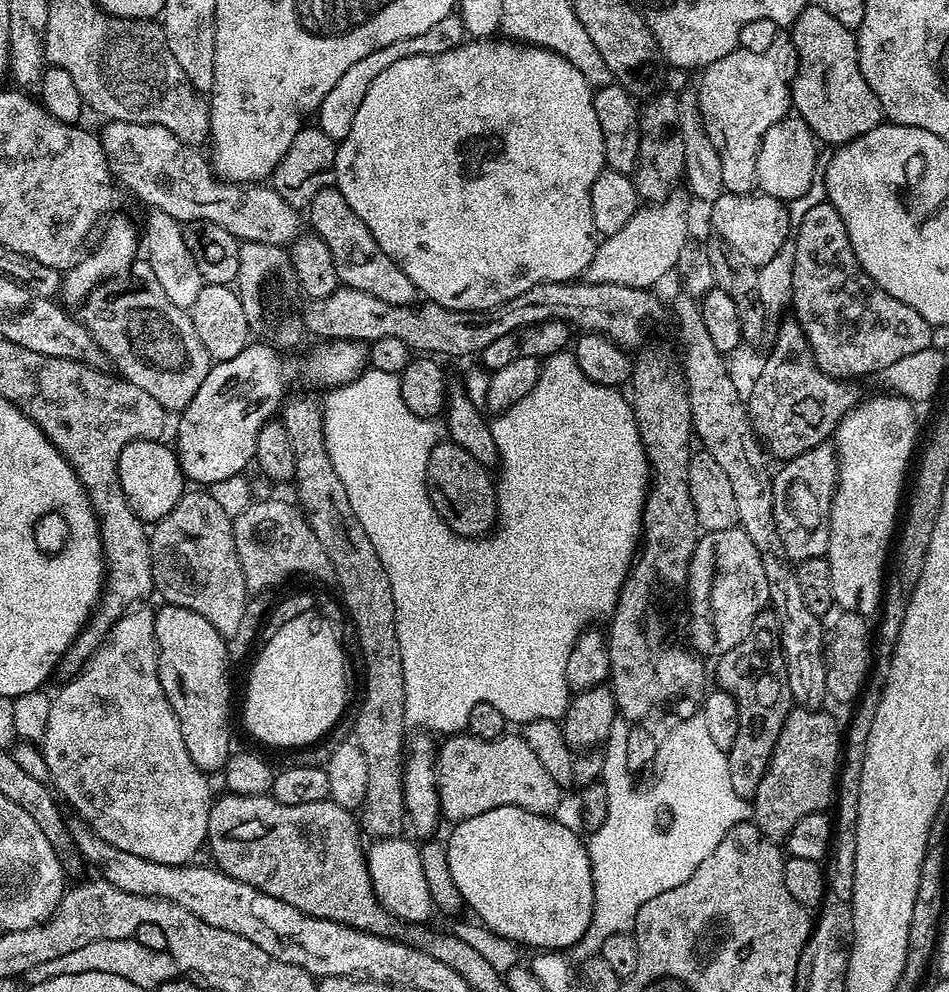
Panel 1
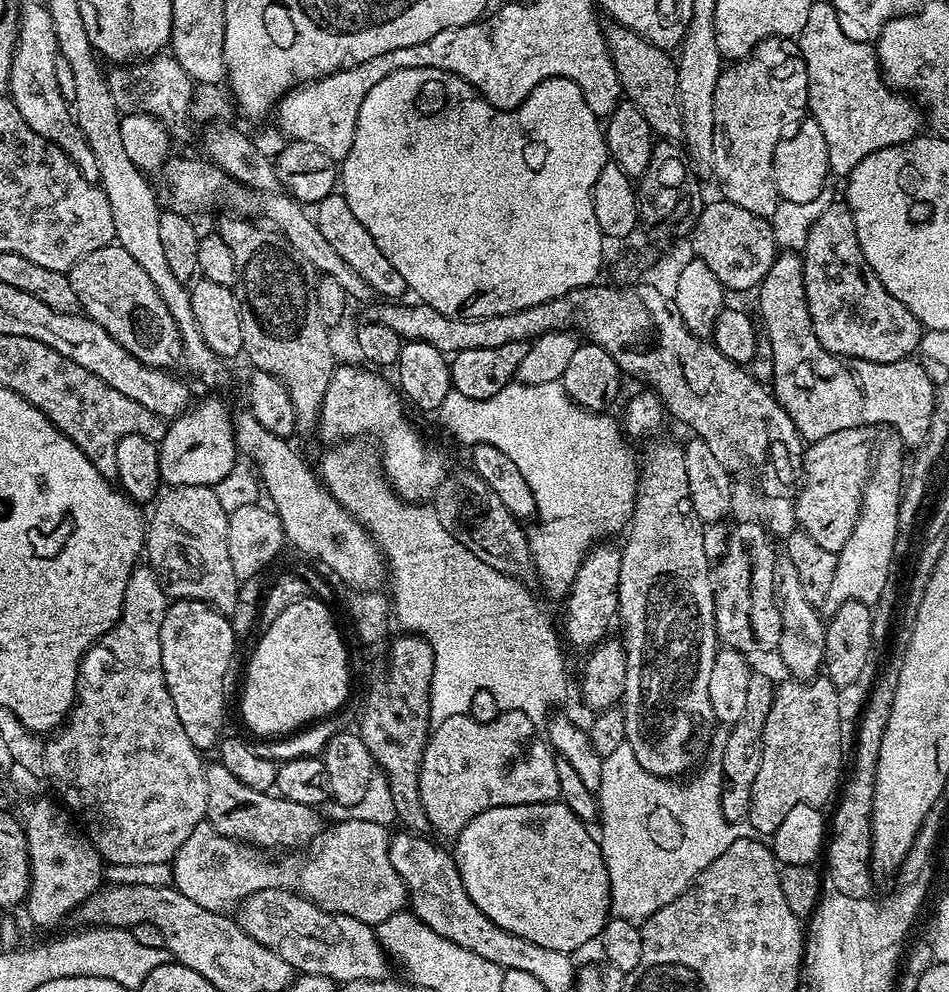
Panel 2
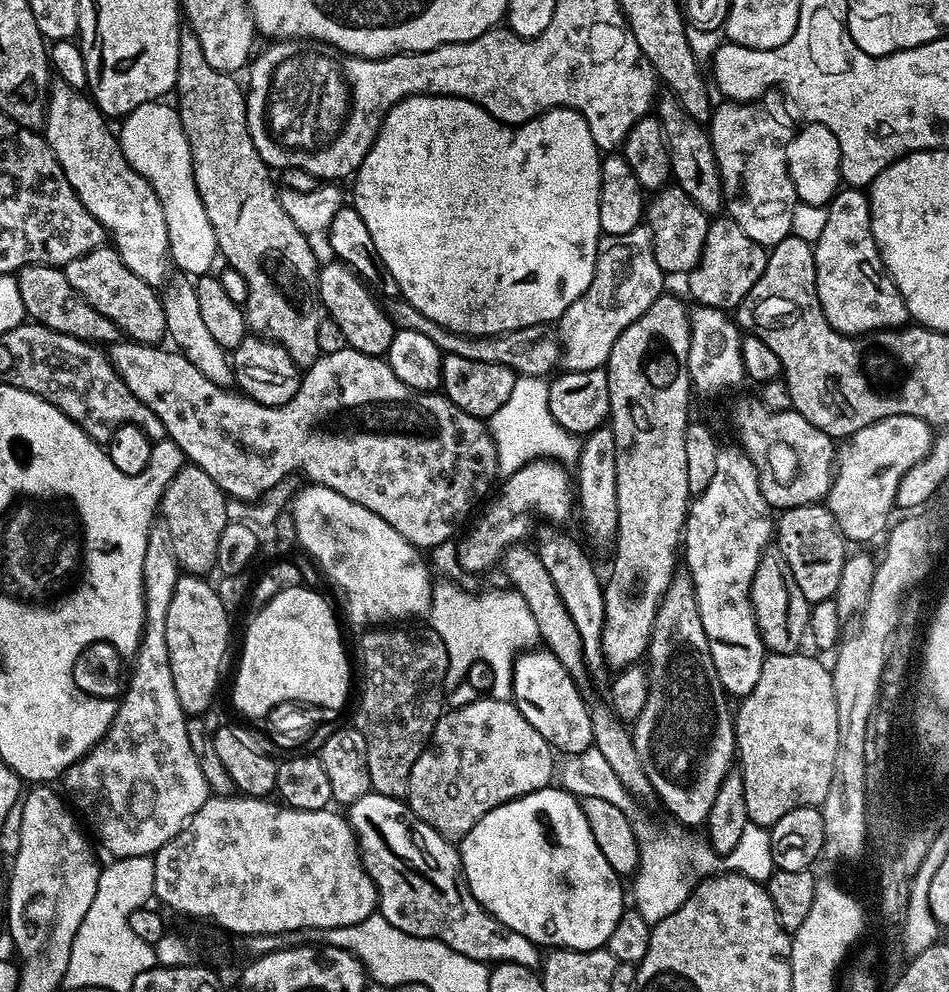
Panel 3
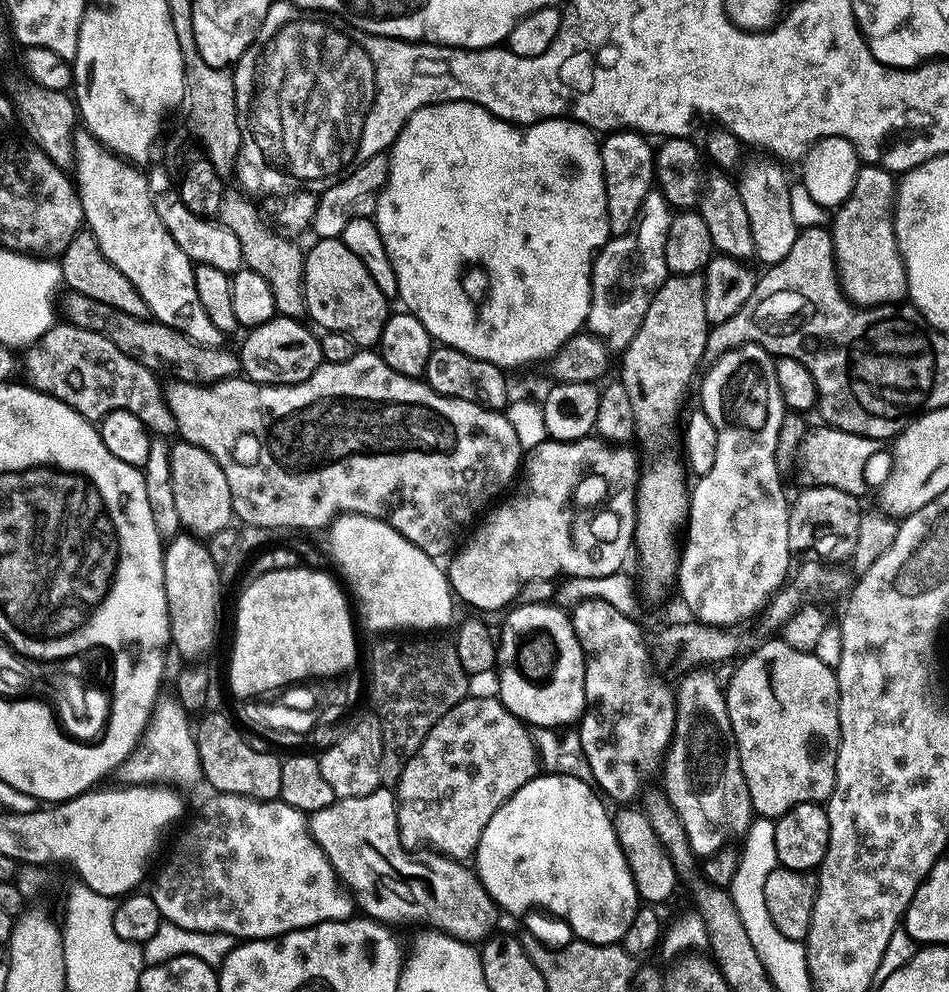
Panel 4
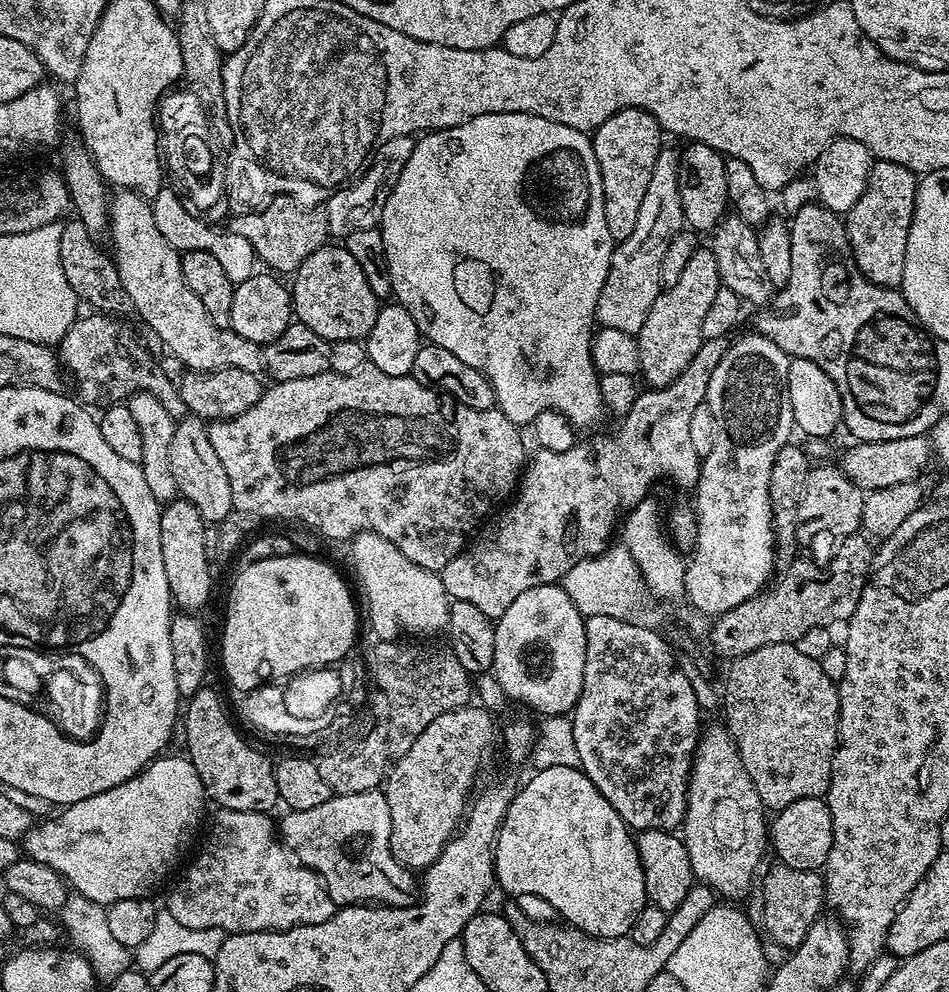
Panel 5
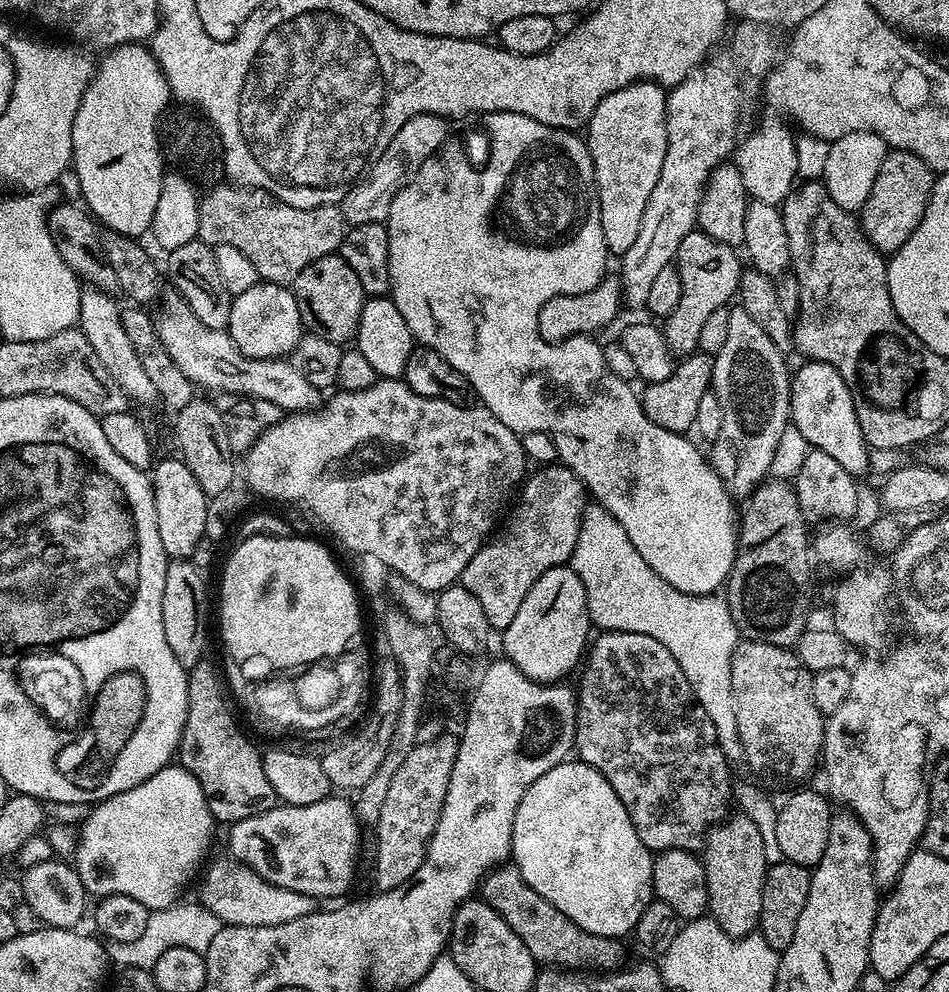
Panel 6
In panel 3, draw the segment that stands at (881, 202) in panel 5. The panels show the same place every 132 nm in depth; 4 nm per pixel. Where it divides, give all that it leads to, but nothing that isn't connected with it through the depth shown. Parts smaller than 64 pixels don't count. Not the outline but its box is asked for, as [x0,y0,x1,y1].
[814,187,908,338]

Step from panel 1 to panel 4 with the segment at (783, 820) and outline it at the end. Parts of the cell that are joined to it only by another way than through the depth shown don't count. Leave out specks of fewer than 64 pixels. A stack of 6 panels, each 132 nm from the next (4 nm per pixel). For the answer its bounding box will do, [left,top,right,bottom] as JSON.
[726,638,840,818]

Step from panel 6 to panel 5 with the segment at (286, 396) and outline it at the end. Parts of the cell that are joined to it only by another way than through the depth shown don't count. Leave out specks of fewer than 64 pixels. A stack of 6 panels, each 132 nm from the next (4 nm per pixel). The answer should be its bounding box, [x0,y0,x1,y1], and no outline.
[107,191,263,373]

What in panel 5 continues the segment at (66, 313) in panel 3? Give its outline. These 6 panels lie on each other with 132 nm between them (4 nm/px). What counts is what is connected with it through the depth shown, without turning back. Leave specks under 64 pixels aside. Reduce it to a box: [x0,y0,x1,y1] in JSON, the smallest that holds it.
[159,354,266,422]

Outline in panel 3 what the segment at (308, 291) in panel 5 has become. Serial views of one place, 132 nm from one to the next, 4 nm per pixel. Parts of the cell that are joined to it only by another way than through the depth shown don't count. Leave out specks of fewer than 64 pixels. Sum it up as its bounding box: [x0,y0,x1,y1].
[319,263,397,357]

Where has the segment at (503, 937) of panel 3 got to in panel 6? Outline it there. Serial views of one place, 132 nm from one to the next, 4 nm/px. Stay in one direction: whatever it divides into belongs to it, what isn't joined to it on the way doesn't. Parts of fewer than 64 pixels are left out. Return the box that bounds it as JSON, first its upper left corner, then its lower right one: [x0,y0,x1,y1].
[227,794,362,898]

